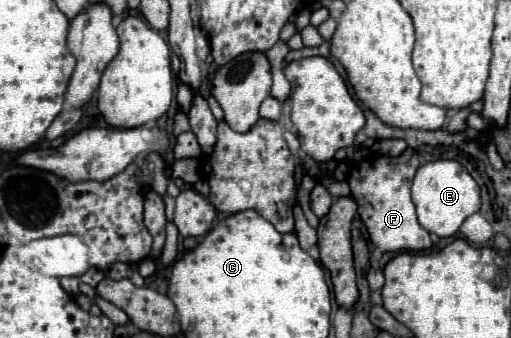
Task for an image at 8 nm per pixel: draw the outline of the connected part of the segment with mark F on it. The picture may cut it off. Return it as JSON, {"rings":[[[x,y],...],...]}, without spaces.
{"rings":[[[407,148],[397,158],[379,156],[362,161],[361,166],[350,170],[348,184],[373,246],[381,252],[421,252],[431,248],[431,236],[417,222],[415,206],[411,202],[411,182],[419,168],[419,154]]]}

